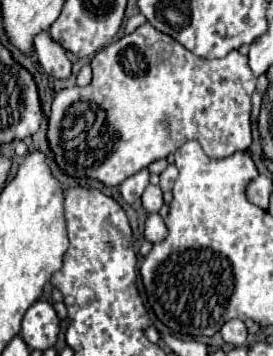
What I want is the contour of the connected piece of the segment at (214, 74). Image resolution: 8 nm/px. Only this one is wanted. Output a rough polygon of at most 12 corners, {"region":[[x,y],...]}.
{"region":[[150,23],[54,97],[58,165],[108,187],[194,139],[250,147],[256,75]]}

